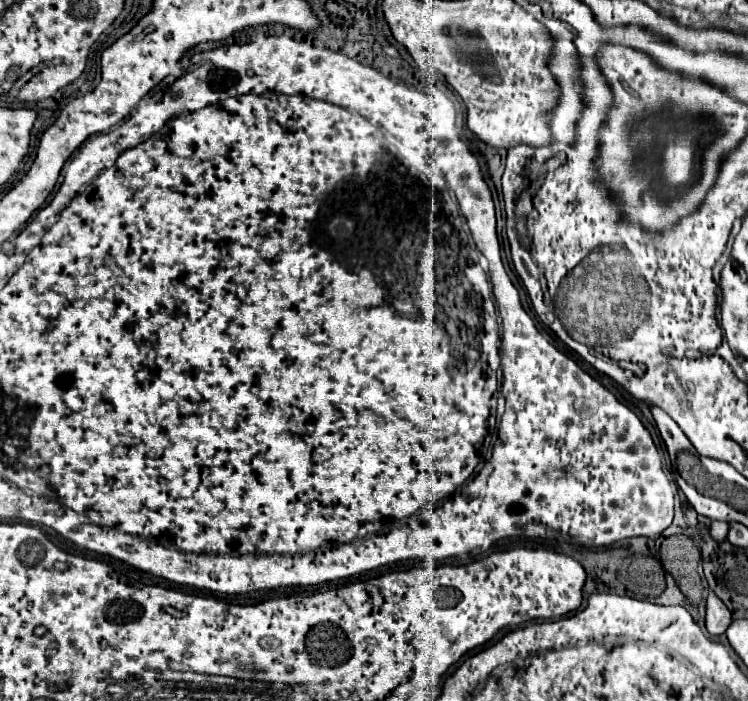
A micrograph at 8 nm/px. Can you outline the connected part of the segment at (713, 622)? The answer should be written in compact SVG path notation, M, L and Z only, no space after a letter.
M710 591L706 597L706 629L710 635L722 635L730 625L732 615L726 605Z

